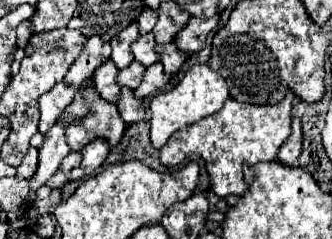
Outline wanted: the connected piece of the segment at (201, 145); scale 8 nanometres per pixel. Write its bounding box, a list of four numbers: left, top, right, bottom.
[161,91,295,199]

